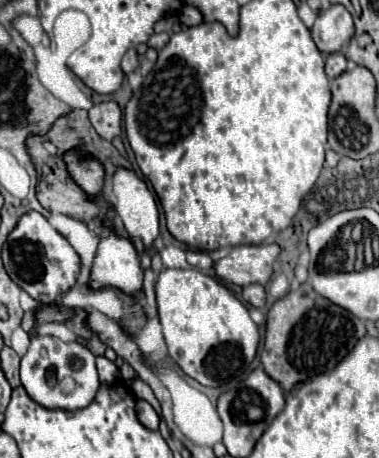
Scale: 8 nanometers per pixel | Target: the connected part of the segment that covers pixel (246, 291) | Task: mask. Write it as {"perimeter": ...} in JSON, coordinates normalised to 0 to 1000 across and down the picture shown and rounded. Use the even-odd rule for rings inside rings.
{"perimeter":[[[652,622],[641,627],[641,657],[668,666],[668,670],[694,670],[699,666],[699,631],[694,622]]]}

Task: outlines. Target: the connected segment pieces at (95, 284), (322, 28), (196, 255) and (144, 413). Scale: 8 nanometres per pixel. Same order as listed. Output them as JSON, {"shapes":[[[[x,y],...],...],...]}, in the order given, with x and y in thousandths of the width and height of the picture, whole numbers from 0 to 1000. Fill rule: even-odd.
{"shapes":[[[[282,439],[282,461],[266,469],[261,487],[266,487],[266,496],[282,500],[293,513],[261,522],[261,535],[256,535],[245,574],[240,574],[240,592],[235,592],[235,627],[240,627],[240,631],[303,627],[303,631],[325,635],[330,644],[356,648],[356,640],[377,631],[377,587],[372,587],[372,574],[367,574],[367,552],[361,552],[356,535],[351,535],[335,517],[309,513],[298,478],[303,478],[303,456],[298,456],[298,448]]],[[[894,7],[868,11],[868,20],[847,20],[821,63],[821,81],[847,116],[894,111],[910,94],[921,94],[926,76],[931,76],[931,37]]],[[[493,548],[493,574],[525,592],[557,592],[562,587],[562,566],[541,548]]],[[[367,871],[361,884],[356,884],[356,902],[361,902],[361,915],[367,915],[372,928],[383,928],[398,941],[414,941],[414,932],[420,932],[420,906],[414,906],[414,897],[388,876]]]]}

